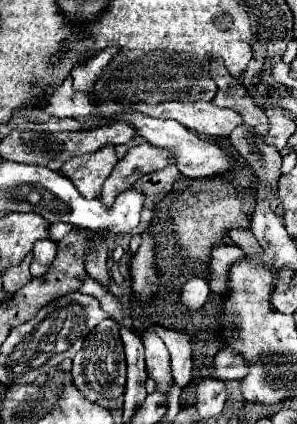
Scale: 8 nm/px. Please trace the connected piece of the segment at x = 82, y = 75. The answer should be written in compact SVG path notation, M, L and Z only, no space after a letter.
M104 48L98 50L92 58L88 58L84 64L78 64L70 70L70 76L74 80L76 92L94 92L94 82L102 76L104 66L108 66L108 60L112 60L118 54L118 48Z

